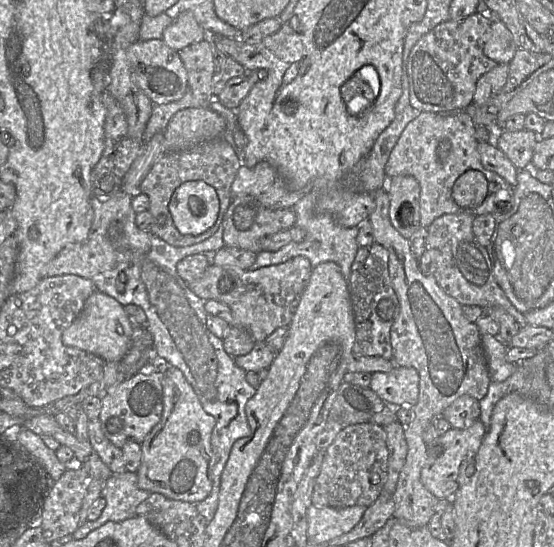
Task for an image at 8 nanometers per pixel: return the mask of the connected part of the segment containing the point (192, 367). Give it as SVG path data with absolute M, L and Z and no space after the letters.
M105 91L103 103L106 107L106 120L104 124L105 147L99 161L91 171L91 205L94 212L93 222L88 237L83 242L66 245L46 266L45 277L74 274L93 282L96 290L114 298L122 306L139 306L146 314L148 330L152 334L154 349L158 357L164 359L169 365L178 368L192 386L204 411L215 418L215 426L211 433L211 447L215 455L212 472L212 488L209 495L196 504L198 512L210 522L218 506L221 474L229 457L233 443L251 434L247 421L245 406L247 401L256 393L246 380L246 371L235 364L234 358L226 353L221 339L212 334L206 325L208 314L204 309L205 301L196 296L187 286L186 282L177 274L177 263L183 258L209 251L217 252L224 247L223 221L217 232L203 242L187 247L174 247L166 243L149 231L140 230L136 225L136 214L131 202L133 196L121 190L124 175L139 155L144 140L134 140L128 134L128 123L124 111L112 97Z

